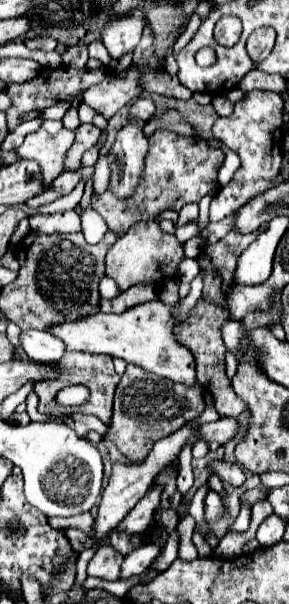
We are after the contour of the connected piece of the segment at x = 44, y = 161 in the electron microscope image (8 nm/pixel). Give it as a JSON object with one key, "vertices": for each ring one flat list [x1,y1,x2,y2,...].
{"vertices":[[62,128,58,134,48,134,46,130,30,132,24,144,16,150,20,158,32,158,42,166,44,184,50,184,62,172,66,172,66,152,74,144,74,132]]}

